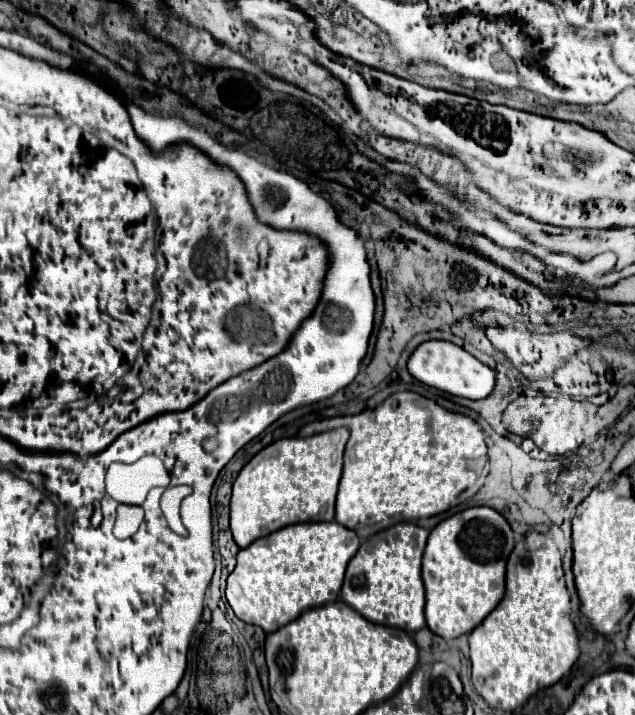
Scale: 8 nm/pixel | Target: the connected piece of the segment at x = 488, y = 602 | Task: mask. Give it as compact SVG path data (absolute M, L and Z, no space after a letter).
M490 507L460 511L430 531L422 559L425 619L428 629L444 639L470 633L504 595L506 559L514 547L508 521Z

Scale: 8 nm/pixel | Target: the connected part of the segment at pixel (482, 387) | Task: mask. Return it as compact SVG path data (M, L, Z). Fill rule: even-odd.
M432 339L423 342L412 353L408 361L408 371L420 383L464 399L486 399L496 389L496 371L450 341Z

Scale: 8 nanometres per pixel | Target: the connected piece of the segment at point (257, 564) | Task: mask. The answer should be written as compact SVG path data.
M336 521L282 527L264 539L256 539L250 547L240 549L238 565L228 577L226 599L244 623L258 625L266 633L278 631L298 619L306 609L338 599L346 565L358 547L358 535Z

